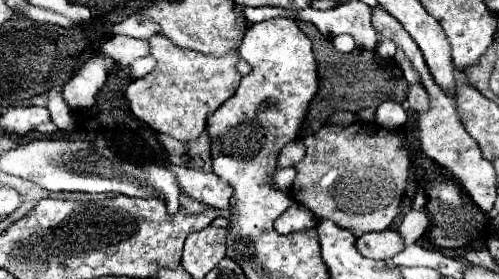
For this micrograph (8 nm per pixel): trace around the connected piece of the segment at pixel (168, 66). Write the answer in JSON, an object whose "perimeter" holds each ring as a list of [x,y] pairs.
{"perimeter":[[[162,34],[152,36],[148,42],[150,56],[156,58],[158,66],[154,72],[134,80],[126,88],[130,110],[152,130],[168,134],[180,142],[190,142],[204,132],[206,116],[236,92],[242,80],[240,72],[236,70],[240,62],[240,52],[236,48],[224,56],[206,56],[196,50],[192,52],[188,48],[180,48]]]}

